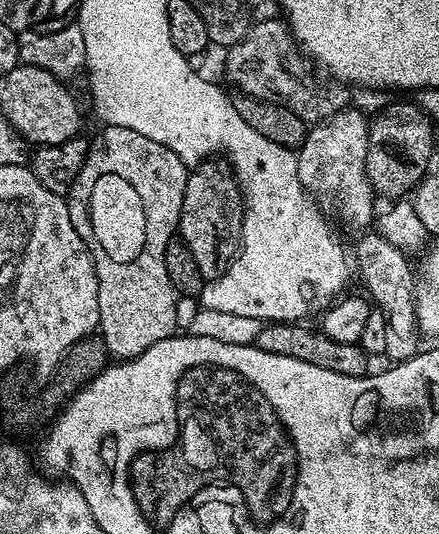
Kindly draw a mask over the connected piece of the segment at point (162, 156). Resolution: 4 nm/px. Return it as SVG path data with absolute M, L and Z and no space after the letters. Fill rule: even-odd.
M105 126L102 131L102 134L97 139L94 137L90 141L89 155L79 172L79 176L75 176L73 185L69 187L67 201L69 203L71 224L75 224L75 232L79 232L83 244L87 244L89 254L93 257L93 263L95 264L97 283L99 284L99 320L97 321L99 333L102 340L107 344L110 355L114 359L124 360L147 352L147 348L151 348L151 344L159 344L159 340L167 340L174 337L175 331L178 329L176 326L179 295L177 289L171 284L171 276L167 276L165 249L174 235L178 233L181 224L183 192L187 188L190 167L186 166L183 160L179 160L179 156L175 156L175 152L171 152L171 148L167 148L147 136L139 136L139 132L131 132L131 128Z

